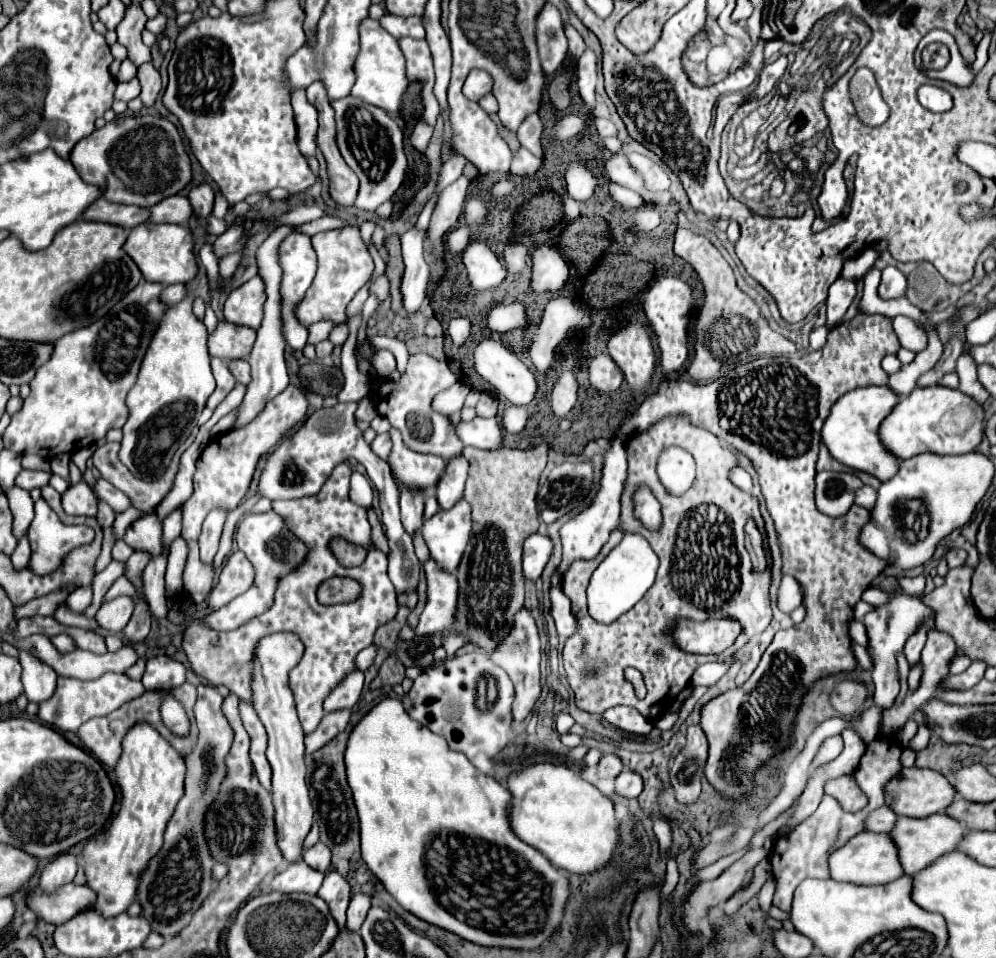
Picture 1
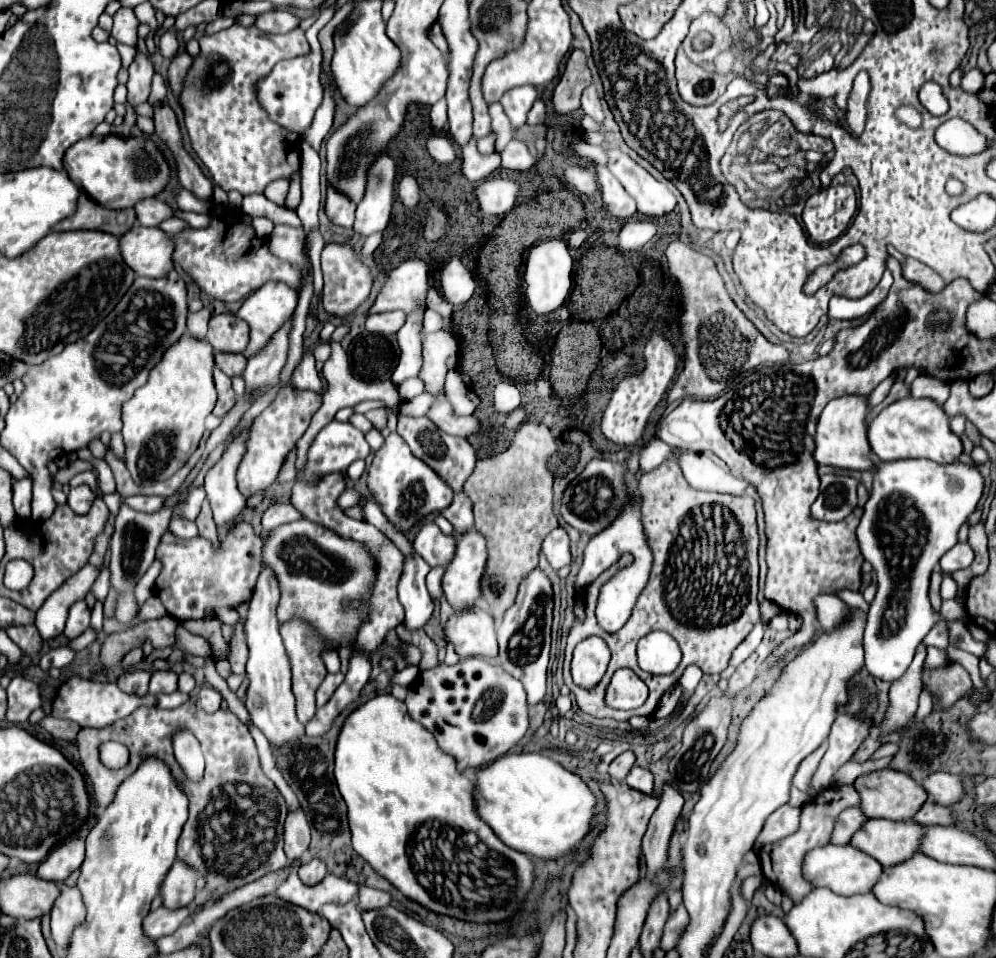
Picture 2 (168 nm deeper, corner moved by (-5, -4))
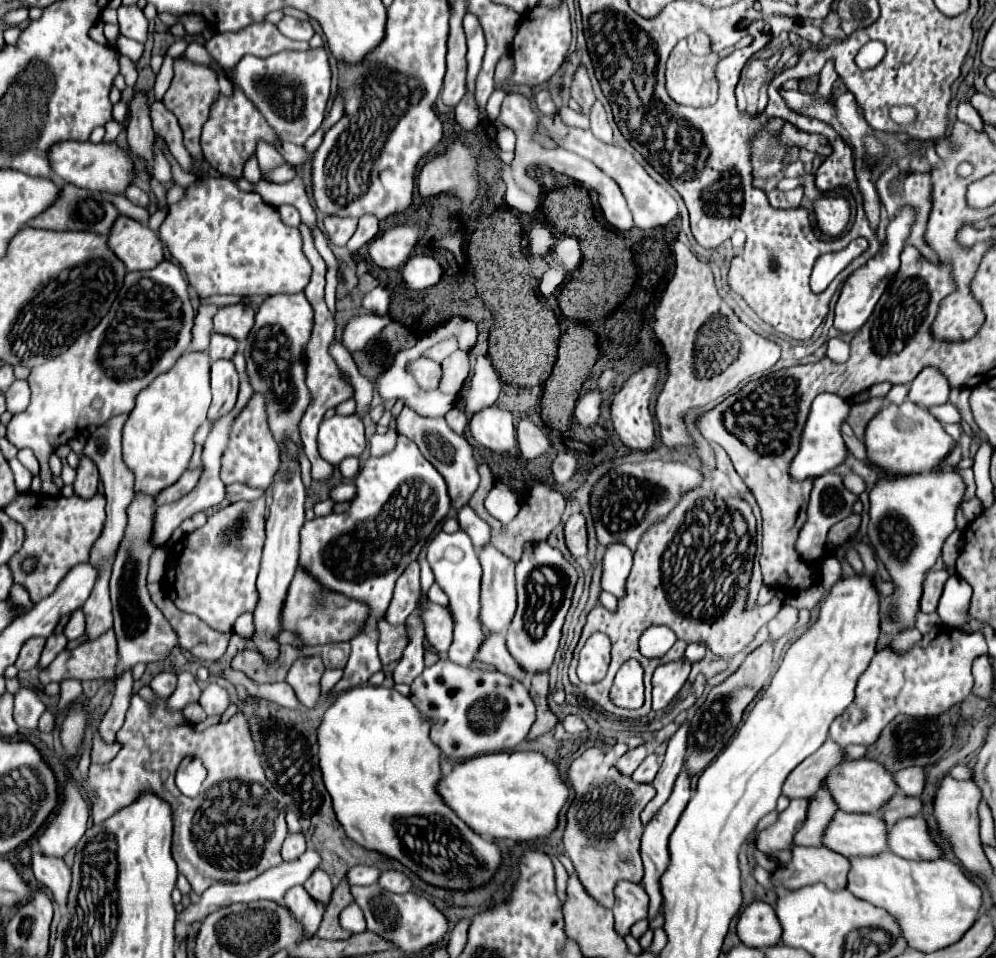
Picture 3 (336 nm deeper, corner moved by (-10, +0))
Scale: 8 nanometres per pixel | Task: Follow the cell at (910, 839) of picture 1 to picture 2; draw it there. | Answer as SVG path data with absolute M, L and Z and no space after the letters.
M869 820L851 836L849 844L863 854L875 858L881 866L893 866L917 852L917 838L921 830L915 822L893 820Z

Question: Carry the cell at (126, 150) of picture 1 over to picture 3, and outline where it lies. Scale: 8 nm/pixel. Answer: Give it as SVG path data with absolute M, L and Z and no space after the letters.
M58 142L50 152L50 166L52 170L62 176L66 182L88 188L88 190L98 190L106 194L116 194L122 196L126 192L126 186L132 184L134 180L134 164L132 158L116 144L116 142Z

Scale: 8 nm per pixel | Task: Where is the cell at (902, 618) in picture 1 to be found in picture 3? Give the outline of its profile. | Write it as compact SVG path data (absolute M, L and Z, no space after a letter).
M846 422L842 426L842 436L852 456L864 462L878 476L878 482L870 492L872 514L868 522L868 540L894 584L894 592L888 598L880 598L880 632L888 636L888 640L894 640L896 634L916 628L922 582L942 554L946 538L956 530L956 512L966 494L966 480L956 470L888 474L870 462L866 444L854 436Z

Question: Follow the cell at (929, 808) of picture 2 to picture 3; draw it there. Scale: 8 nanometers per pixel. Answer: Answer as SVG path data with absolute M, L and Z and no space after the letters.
M896 794L884 808L882 808L882 818L886 820L888 826L894 826L894 822L902 818L910 818L922 812L922 800L906 794Z

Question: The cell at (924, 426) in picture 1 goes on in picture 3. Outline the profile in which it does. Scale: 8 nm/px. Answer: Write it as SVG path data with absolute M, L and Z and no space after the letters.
M910 400L902 404L884 406L866 428L866 450L874 464L886 468L892 474L914 474L930 472L942 464L956 442L944 432L942 424L928 414L928 408L918 406Z

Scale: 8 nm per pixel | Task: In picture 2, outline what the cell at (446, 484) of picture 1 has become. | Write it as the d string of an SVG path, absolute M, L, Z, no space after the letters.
M455 494L451 506L447 506L441 514L453 524L453 534L465 534L473 528L473 510L469 498L465 494Z

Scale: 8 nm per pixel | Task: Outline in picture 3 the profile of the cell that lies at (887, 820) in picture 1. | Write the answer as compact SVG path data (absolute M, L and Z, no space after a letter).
M820 788L818 794L810 798L810 810L804 826L794 836L794 844L798 846L822 846L822 838L826 832L826 826L830 826L830 818L838 812L838 804L834 798L830 798L830 792L826 788Z

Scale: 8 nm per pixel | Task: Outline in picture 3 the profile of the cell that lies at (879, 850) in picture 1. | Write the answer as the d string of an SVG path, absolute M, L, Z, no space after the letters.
M796 846L792 860L772 874L776 888L798 890L824 882L830 890L844 890L850 874L850 858L826 846Z

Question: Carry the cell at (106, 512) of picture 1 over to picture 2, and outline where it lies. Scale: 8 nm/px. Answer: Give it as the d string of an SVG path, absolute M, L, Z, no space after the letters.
M83 472L83 474L77 474L77 476L73 476L73 478L69 480L69 486L71 486L71 488L77 486L77 484L89 484L93 492L99 490L99 488L97 488L97 478L95 478L93 472Z

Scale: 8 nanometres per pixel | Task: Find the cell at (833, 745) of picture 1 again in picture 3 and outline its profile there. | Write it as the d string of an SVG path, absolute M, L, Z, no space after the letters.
M826 740L820 750L816 750L806 762L798 764L792 774L786 778L786 784L782 792L788 798L810 798L810 794L816 794L822 780L834 766L840 766L846 760L846 752L836 742Z

